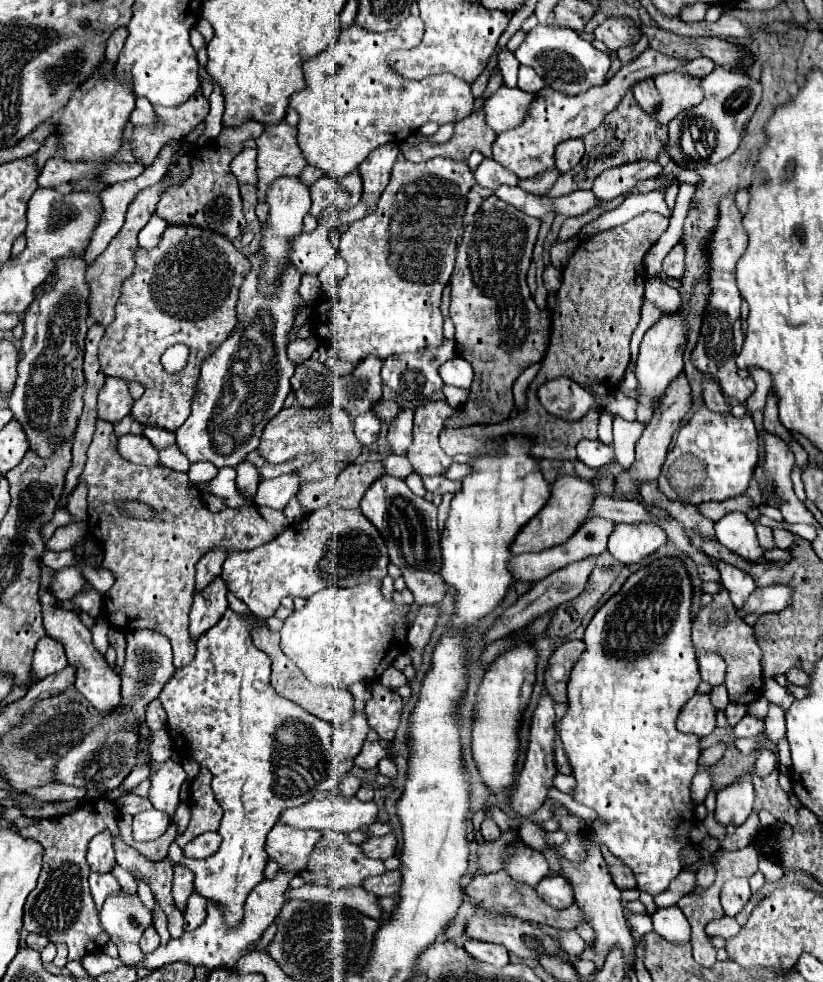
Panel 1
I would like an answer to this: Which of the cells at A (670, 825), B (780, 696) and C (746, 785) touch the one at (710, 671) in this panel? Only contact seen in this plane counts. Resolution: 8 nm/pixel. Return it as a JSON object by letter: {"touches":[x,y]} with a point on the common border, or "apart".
{"A":{"touches":[697,665]},"B":"apart","C":"apart"}

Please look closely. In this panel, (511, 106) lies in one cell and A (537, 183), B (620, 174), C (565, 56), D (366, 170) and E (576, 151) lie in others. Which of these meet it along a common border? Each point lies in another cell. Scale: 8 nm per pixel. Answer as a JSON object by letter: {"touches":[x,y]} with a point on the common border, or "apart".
{"A":"apart","B":"apart","C":"apart","D":"apart","E":"apart"}

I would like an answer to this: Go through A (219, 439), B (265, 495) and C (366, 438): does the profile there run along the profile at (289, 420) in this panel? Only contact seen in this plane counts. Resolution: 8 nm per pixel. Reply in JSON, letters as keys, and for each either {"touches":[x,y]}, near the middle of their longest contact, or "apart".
{"A":{"touches":[265,427]},"B":{"touches":[300,476]},"C":{"touches":[354,434]}}

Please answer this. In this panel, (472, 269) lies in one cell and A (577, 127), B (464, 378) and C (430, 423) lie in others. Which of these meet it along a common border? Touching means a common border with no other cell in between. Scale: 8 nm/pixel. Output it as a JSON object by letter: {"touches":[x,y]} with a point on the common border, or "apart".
{"A":"apart","B":{"touches":[471,367]},"C":{"touches":[450,419]}}

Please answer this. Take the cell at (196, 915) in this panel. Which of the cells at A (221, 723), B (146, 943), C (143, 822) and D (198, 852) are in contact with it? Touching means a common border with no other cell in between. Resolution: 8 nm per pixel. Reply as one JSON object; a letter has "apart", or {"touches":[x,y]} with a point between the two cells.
{"A":{"touches":[199,893]},"B":"apart","C":"apart","D":"apart"}

